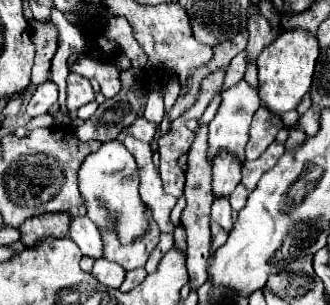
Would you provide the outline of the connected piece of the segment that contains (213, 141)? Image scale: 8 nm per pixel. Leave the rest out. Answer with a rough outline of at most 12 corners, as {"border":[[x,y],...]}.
{"border":[[246,80],[222,92],[208,124],[208,156],[244,162],[258,90]]}

